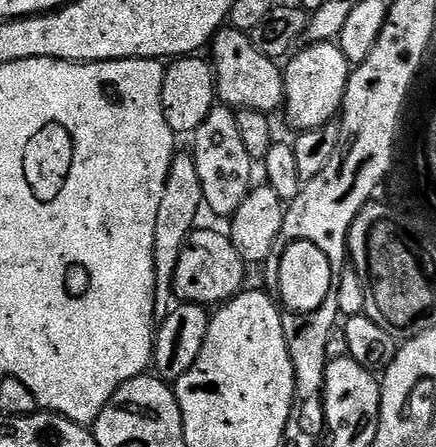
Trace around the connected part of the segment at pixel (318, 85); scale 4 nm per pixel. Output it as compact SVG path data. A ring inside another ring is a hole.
M338 43L307 44L300 47L286 64L282 74L283 103L288 122L299 132L311 132L314 128L323 128L332 123L340 115L353 71L353 65L345 58Z

